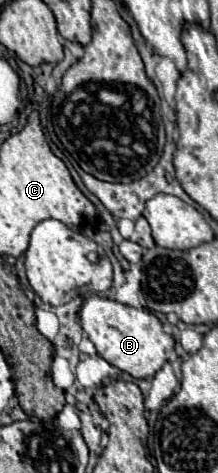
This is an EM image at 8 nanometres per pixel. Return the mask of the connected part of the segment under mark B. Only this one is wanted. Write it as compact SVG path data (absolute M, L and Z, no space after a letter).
M99 295L85 299L81 307L81 327L107 363L135 379L151 379L175 349L175 339L163 331L163 323L151 311L135 309Z

